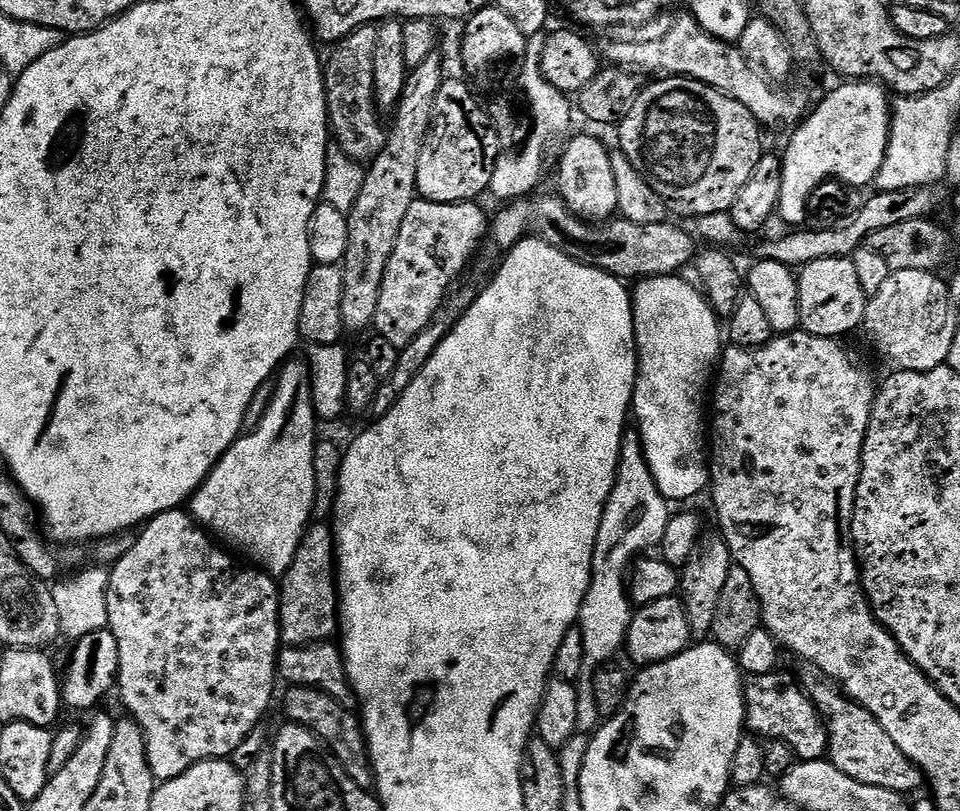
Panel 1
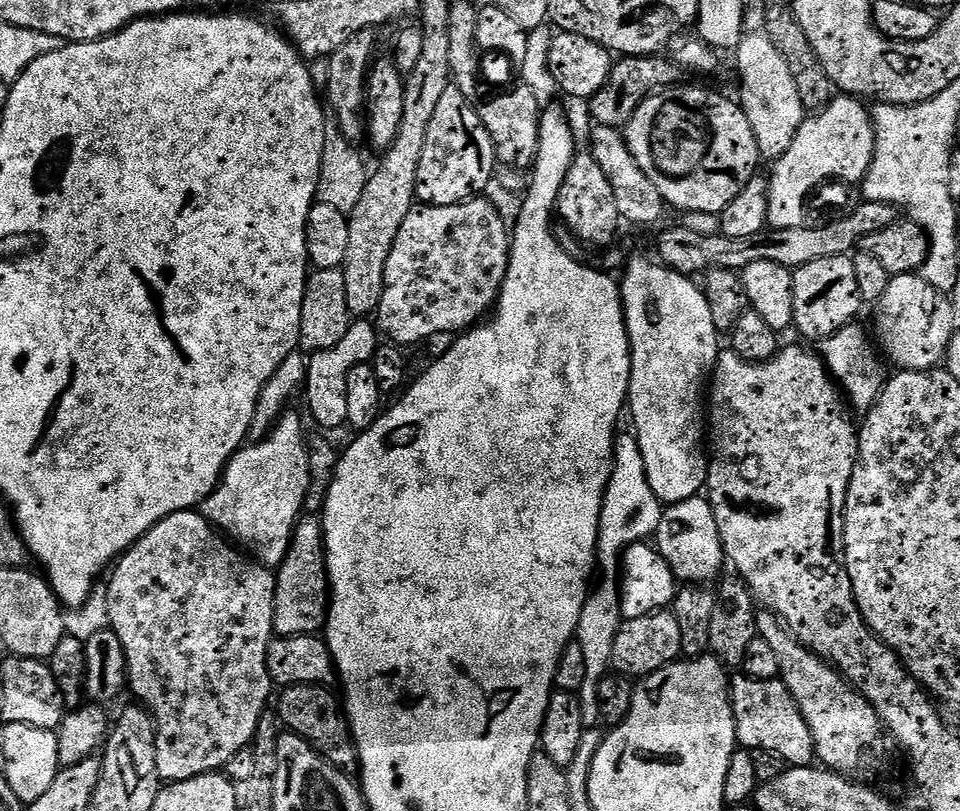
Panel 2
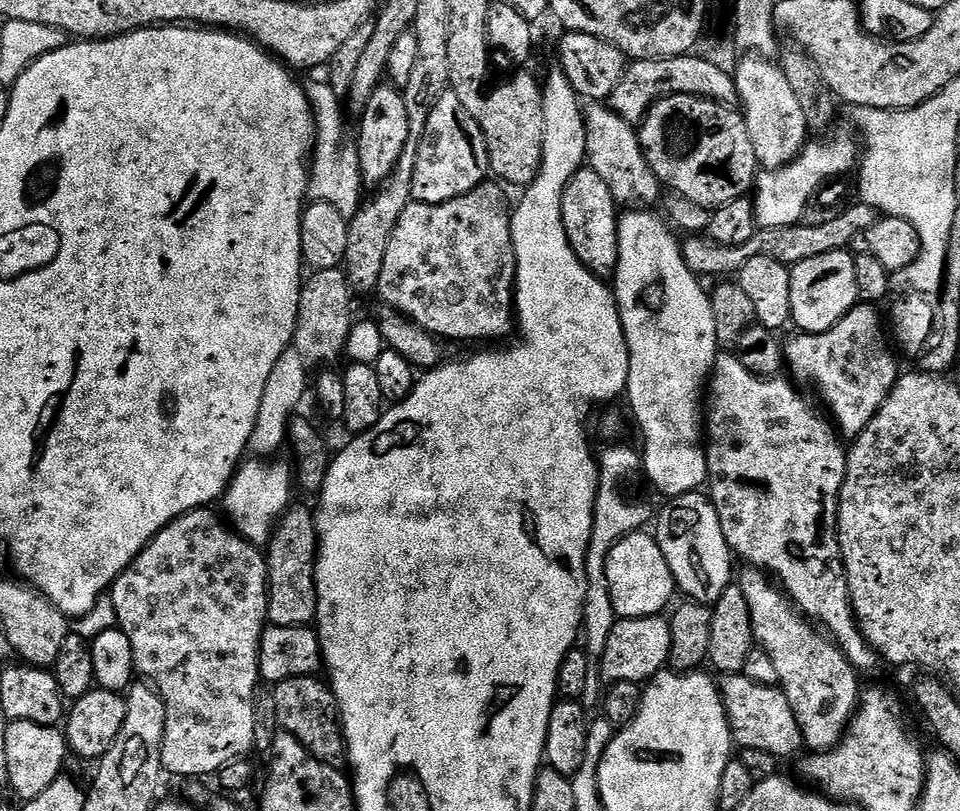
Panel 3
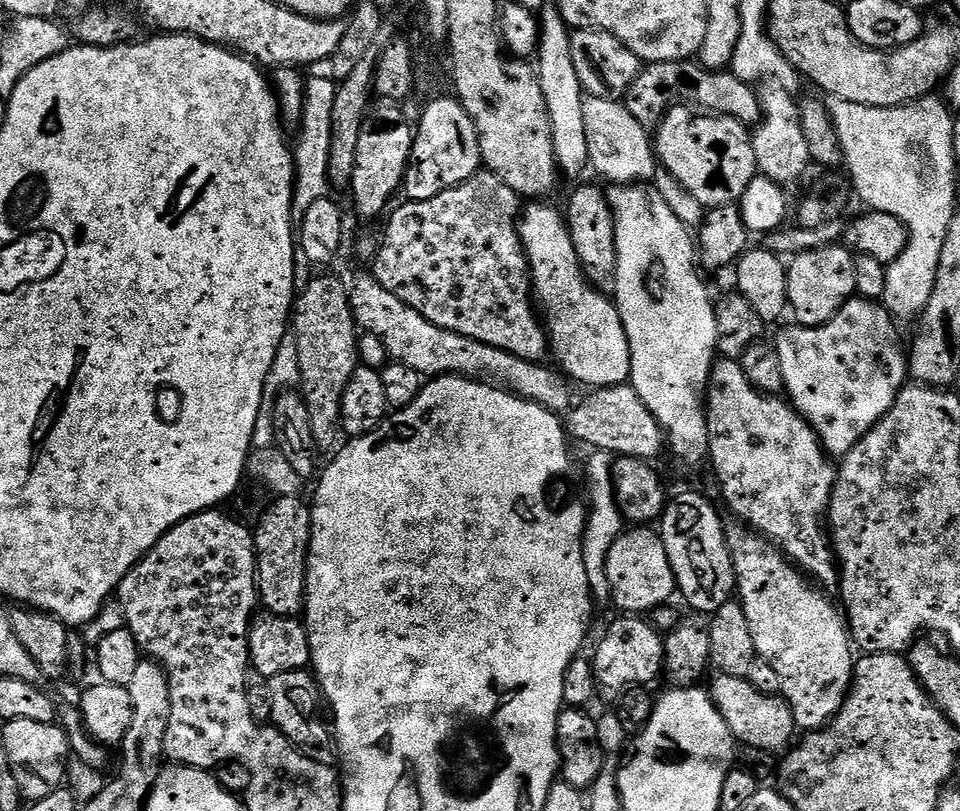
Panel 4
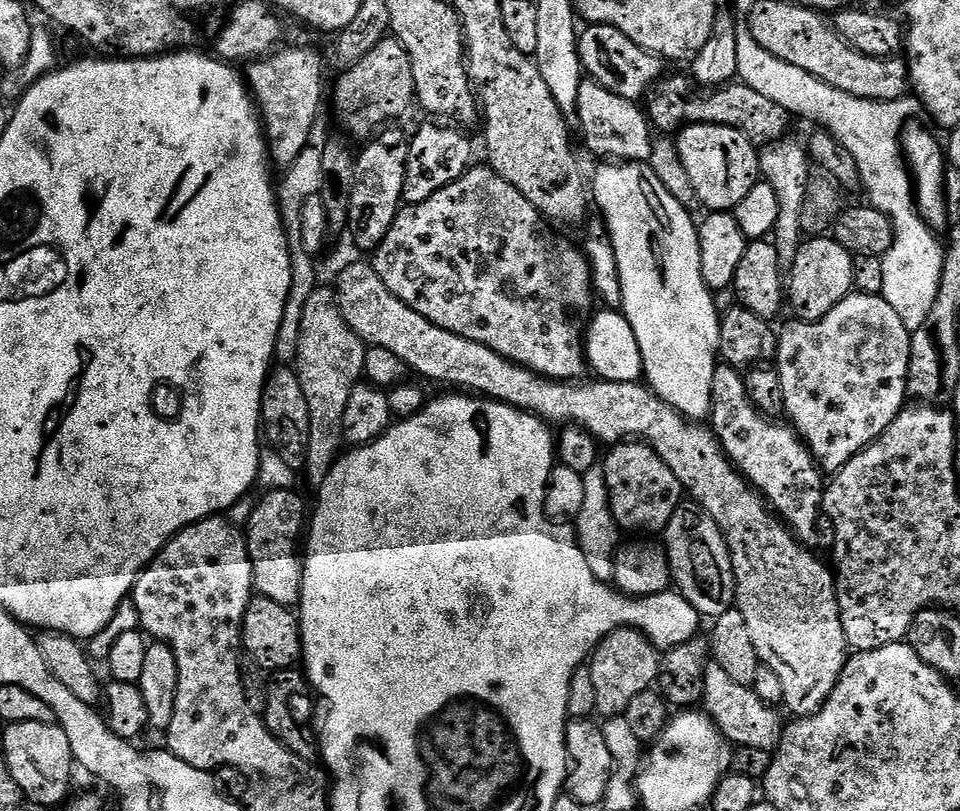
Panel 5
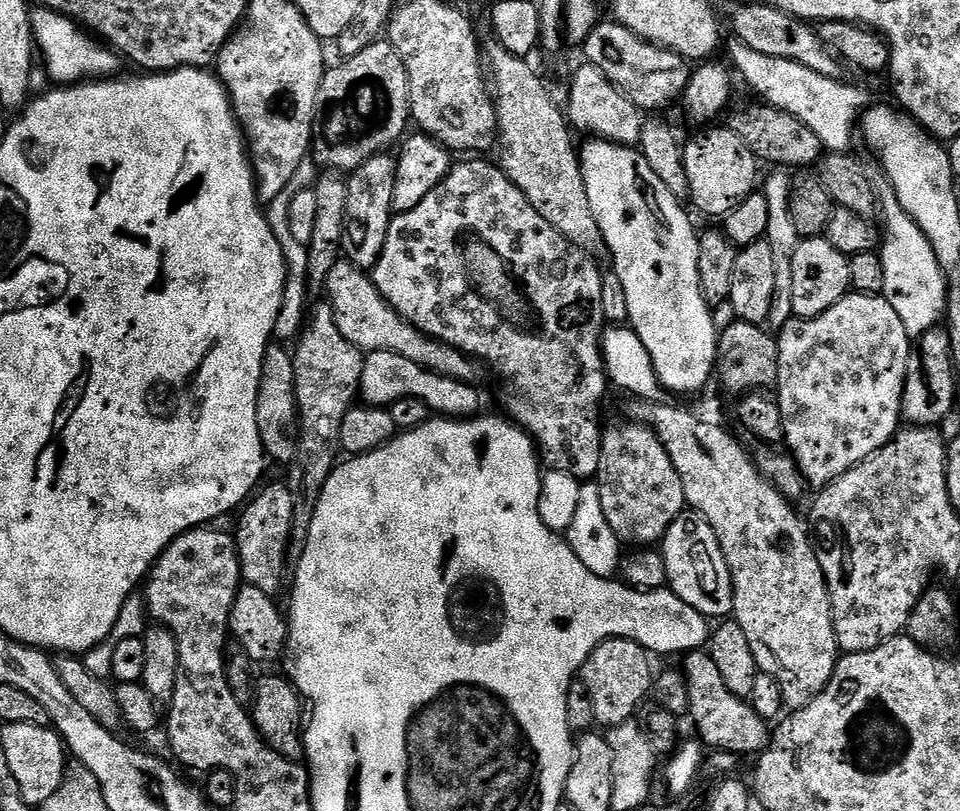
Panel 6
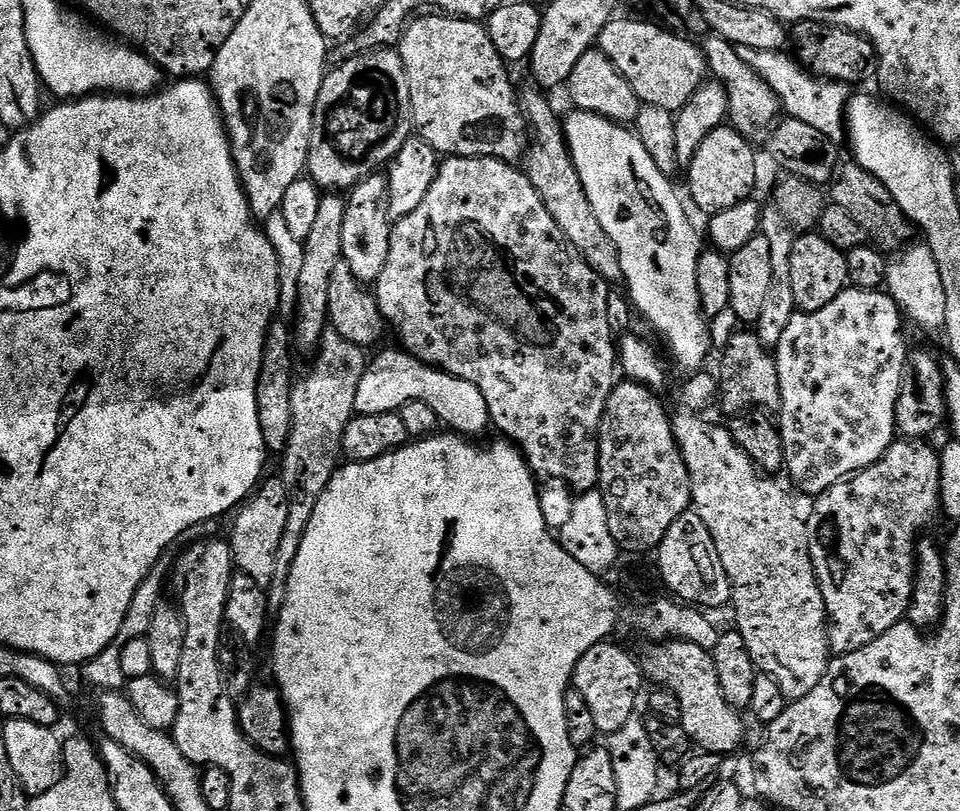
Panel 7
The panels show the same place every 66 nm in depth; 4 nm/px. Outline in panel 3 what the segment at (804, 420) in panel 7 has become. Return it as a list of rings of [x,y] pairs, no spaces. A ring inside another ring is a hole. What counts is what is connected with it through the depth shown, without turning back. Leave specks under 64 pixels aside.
[[[857,303],[838,326],[822,334],[800,332],[784,344],[787,371],[792,371],[801,385],[816,387],[817,394],[824,399],[823,407],[834,417],[835,427],[844,438],[858,437],[870,426],[898,379],[896,356],[884,337],[884,324],[876,311],[873,305]]]

